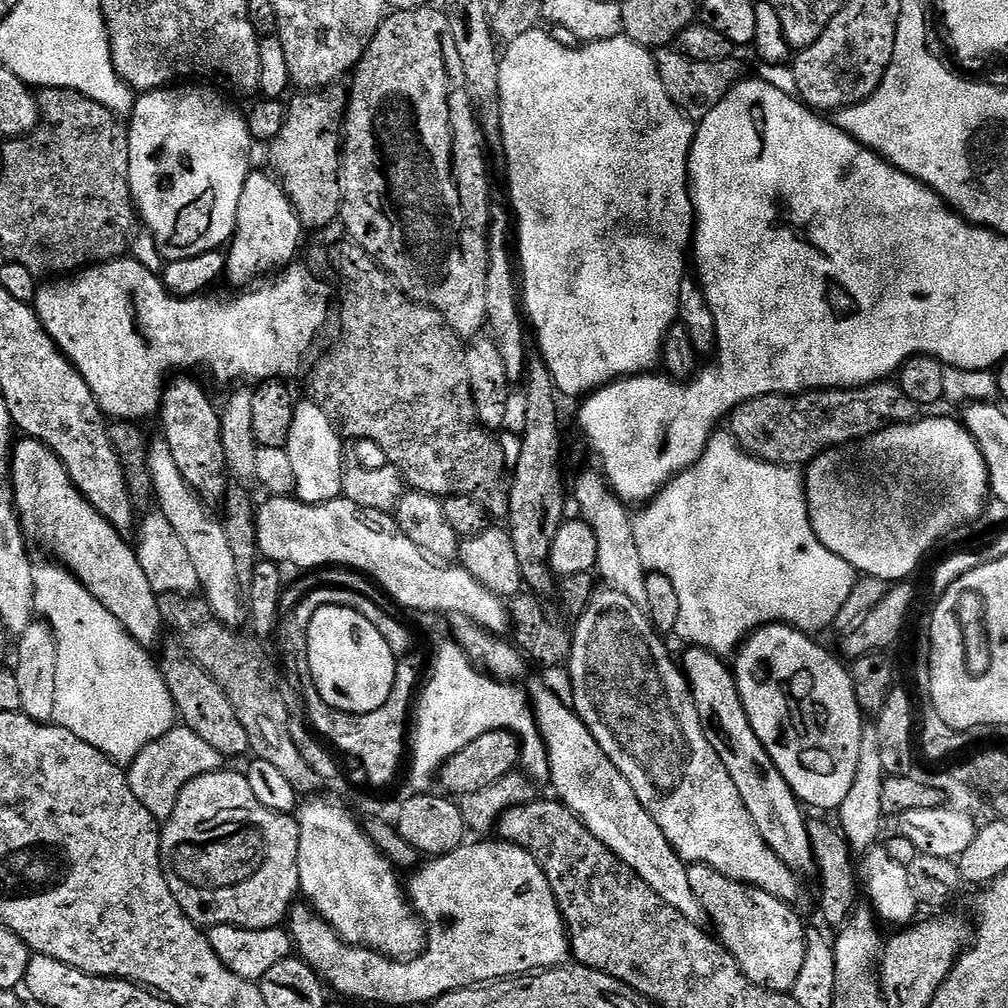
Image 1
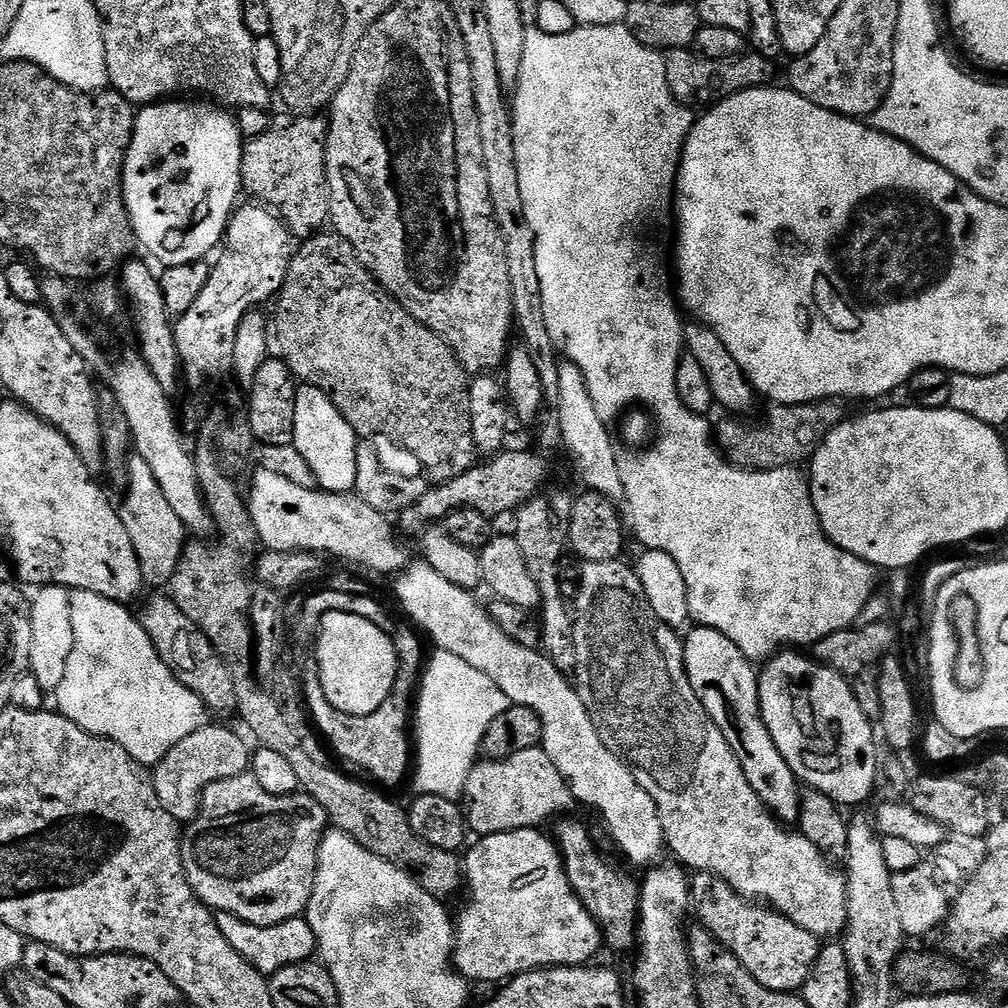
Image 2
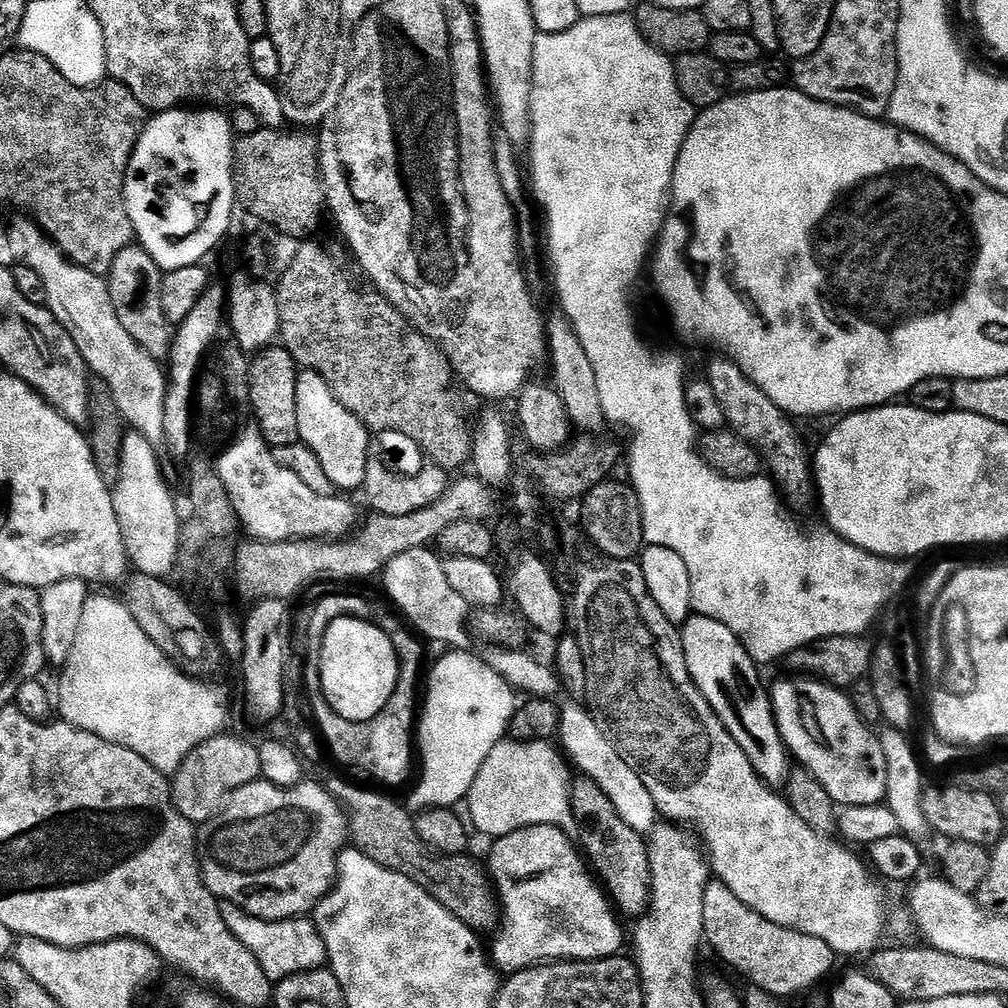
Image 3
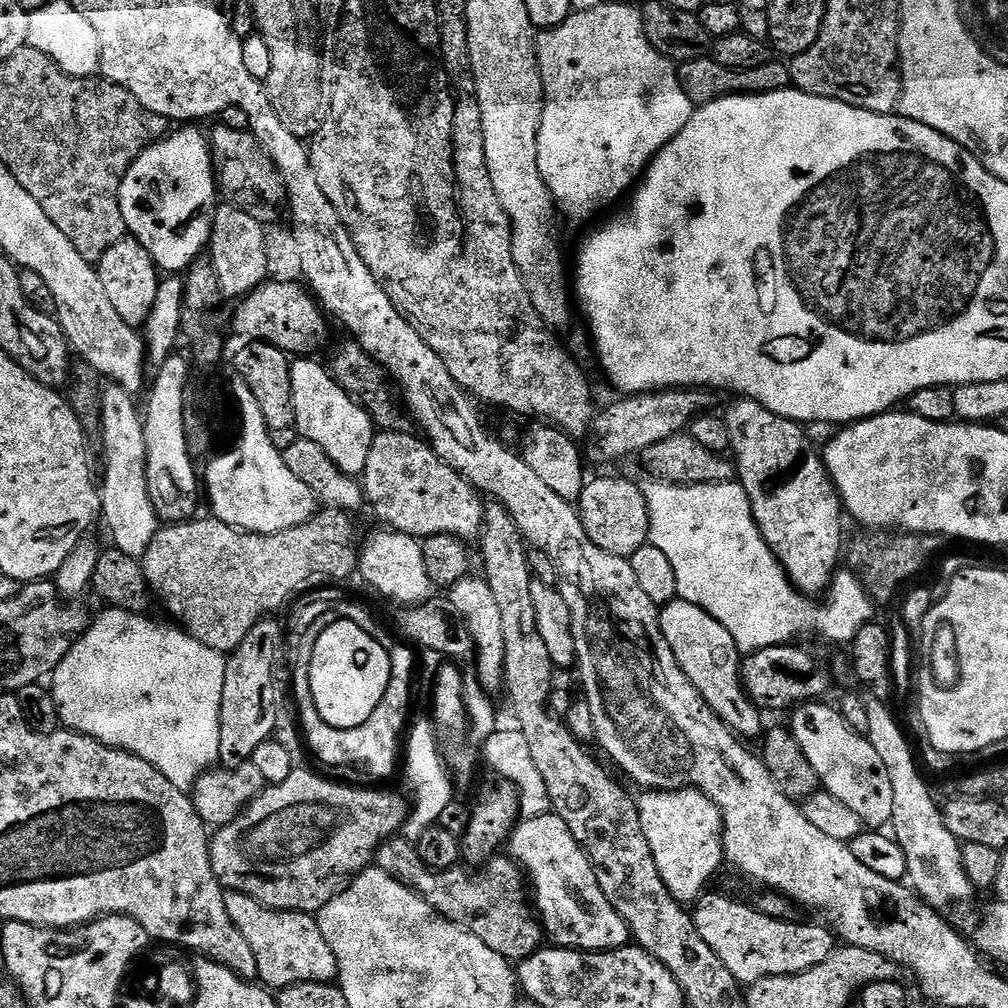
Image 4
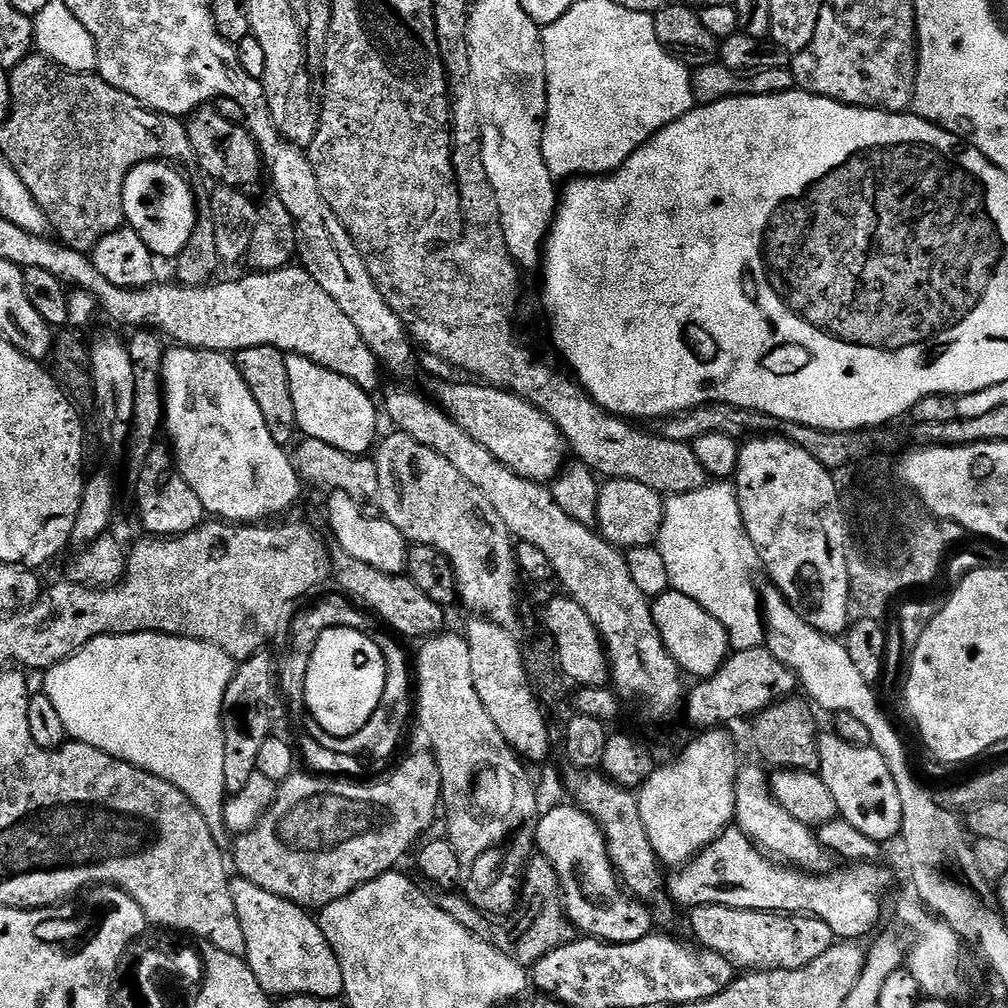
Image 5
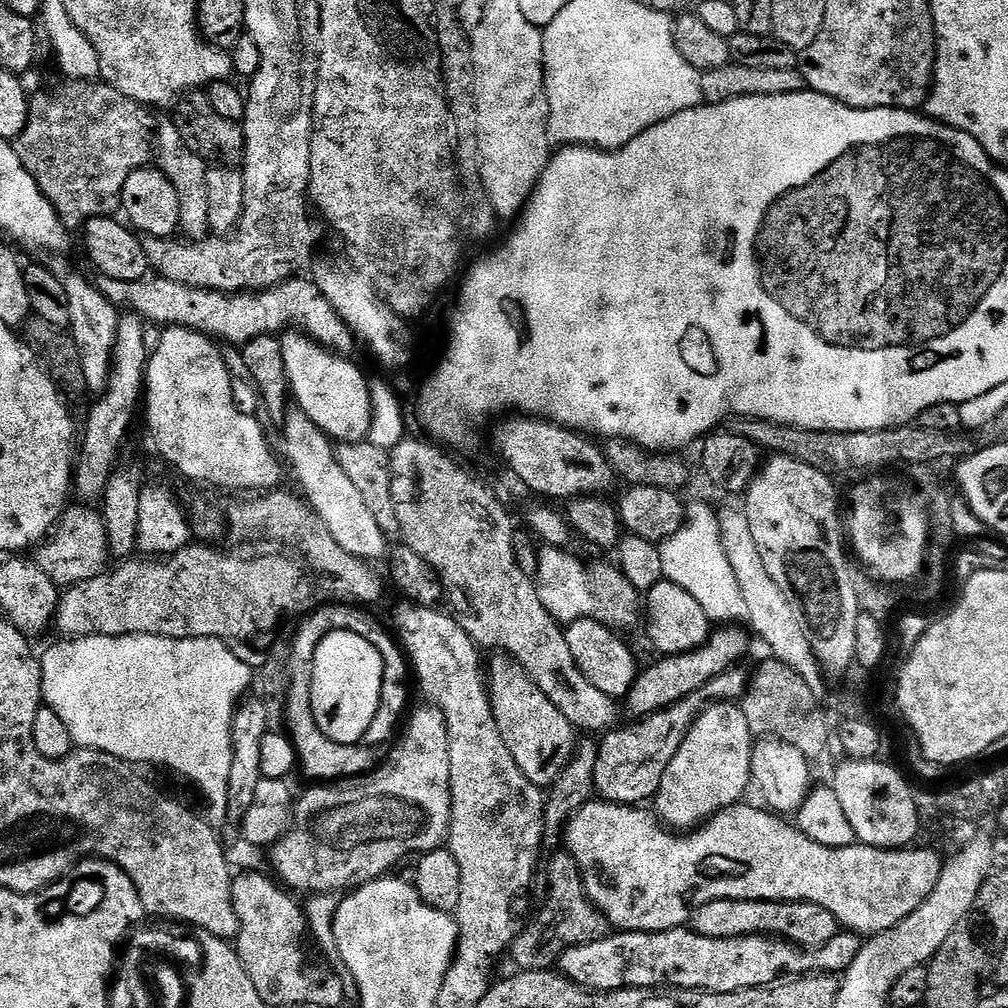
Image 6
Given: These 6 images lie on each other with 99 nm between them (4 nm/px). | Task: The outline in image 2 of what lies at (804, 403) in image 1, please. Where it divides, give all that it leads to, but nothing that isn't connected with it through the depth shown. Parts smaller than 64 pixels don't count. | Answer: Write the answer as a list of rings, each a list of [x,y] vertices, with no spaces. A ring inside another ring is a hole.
[[[818,400],[814,404],[772,404],[765,424],[747,424],[744,418],[724,418],[714,428],[714,443],[721,456],[736,468],[768,472],[771,468],[800,466],[811,461],[820,444],[846,418],[845,401]]]

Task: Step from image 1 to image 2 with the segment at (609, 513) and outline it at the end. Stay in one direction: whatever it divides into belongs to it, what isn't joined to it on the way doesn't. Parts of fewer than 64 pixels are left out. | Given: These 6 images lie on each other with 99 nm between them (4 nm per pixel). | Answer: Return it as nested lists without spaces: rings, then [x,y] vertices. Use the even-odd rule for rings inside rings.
[[[560,364],[558,370],[558,398],[554,405],[558,422],[562,422],[563,451],[572,455],[572,464],[580,475],[580,480],[587,491],[597,492],[600,496],[613,502],[624,499],[622,474],[618,474],[618,451],[612,445],[612,436],[607,432],[606,421],[598,418],[590,392],[586,390],[582,372],[573,364]]]

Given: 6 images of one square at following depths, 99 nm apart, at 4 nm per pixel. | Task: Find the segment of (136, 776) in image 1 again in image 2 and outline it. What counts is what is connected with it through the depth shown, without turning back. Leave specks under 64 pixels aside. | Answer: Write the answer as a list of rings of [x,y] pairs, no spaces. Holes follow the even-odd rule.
[[[208,722],[204,727],[194,730],[190,738],[182,738],[174,750],[167,752],[155,765],[150,779],[158,802],[162,802],[165,810],[176,820],[191,822],[200,813],[200,800],[211,784],[245,775],[249,768],[250,748],[244,745],[243,738],[220,724]]]

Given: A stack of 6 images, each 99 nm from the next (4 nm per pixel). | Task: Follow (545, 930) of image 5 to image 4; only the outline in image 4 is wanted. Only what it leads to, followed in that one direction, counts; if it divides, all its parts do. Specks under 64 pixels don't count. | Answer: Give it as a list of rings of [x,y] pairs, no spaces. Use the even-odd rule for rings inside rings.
[[[393,838],[380,845],[374,864],[386,874],[401,880],[406,887],[413,888],[431,908],[438,910],[438,914],[442,914],[462,930],[474,934],[474,938],[486,942],[486,946],[490,946],[494,954],[502,954],[502,958],[509,962],[530,958],[545,943],[546,933],[530,907],[525,873],[511,855],[493,856],[483,865],[482,870],[457,866],[437,872],[426,866],[426,862],[422,862],[413,841]]]

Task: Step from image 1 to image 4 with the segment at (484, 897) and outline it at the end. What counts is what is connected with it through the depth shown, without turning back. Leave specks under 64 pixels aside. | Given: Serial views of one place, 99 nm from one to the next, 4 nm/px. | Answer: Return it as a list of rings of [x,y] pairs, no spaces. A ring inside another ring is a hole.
[[[547,814],[521,819],[506,848],[530,881],[538,919],[555,947],[577,948],[579,952],[610,952],[629,943],[628,924],[622,914],[610,906],[598,884],[595,866],[560,816]]]

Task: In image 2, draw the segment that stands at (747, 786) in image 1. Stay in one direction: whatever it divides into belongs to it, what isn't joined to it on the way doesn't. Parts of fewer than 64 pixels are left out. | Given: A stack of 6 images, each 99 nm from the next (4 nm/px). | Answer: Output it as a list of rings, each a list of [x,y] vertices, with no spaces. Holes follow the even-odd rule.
[[[699,626],[693,629],[689,636],[683,637],[684,669],[690,686],[714,726],[722,730],[722,738],[726,738],[730,750],[734,750],[734,758],[738,758],[738,766],[742,766],[754,794],[758,794],[777,820],[788,822],[794,816],[794,777],[786,758],[778,754],[778,746],[774,746],[774,738],[770,738],[770,730],[766,730],[766,722],[760,713],[757,669],[753,661],[747,660],[742,650],[738,650],[730,638],[718,634],[718,630]]]

